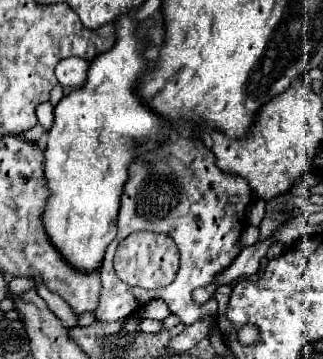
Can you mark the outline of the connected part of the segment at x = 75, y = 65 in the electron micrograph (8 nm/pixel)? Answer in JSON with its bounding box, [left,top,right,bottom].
[56,58,88,88]

